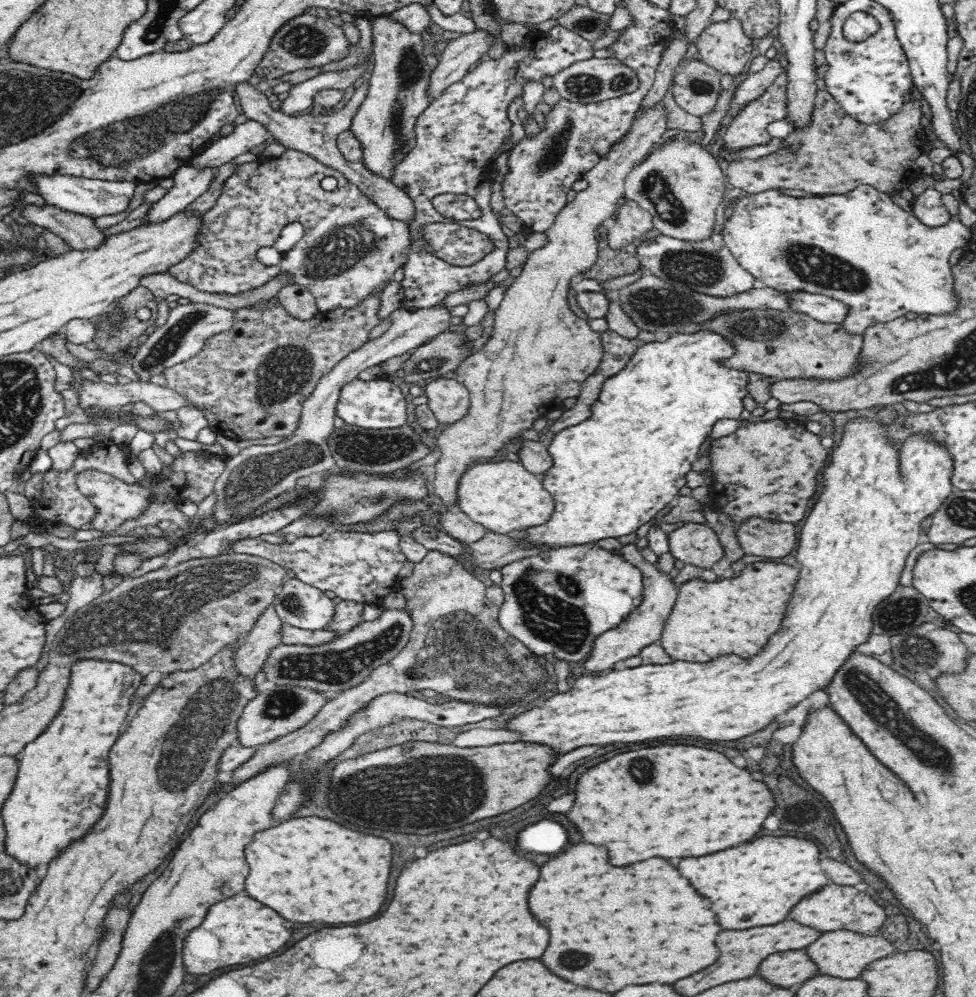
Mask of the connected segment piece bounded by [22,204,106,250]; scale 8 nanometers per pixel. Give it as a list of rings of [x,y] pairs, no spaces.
[[[46,204],[22,206],[22,217],[64,239],[72,249],[88,250],[105,244],[106,236],[96,228],[95,220],[82,214],[66,212]]]

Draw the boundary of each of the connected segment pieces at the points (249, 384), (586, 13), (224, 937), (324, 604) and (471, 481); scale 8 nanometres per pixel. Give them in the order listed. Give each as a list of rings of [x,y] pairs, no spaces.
[[[380,291],[370,293],[354,308],[319,311],[310,320],[294,318],[280,304],[267,309],[236,309],[233,325],[228,330],[210,335],[199,354],[164,370],[166,384],[200,410],[217,435],[234,440],[288,436],[296,430],[303,402],[312,394],[318,381],[340,360],[369,341],[370,331],[380,322],[380,296]]]
[[[574,4],[566,14],[562,14],[560,18],[557,18],[557,21],[564,28],[574,31],[590,42],[594,42],[612,31],[608,27],[608,20],[611,16],[612,14],[600,16],[587,6]]]
[[[232,896],[208,910],[202,926],[188,932],[184,939],[183,965],[190,974],[210,974],[212,970],[252,962],[280,950],[292,936],[284,926],[284,918],[272,908],[260,904],[250,896]]]
[[[296,577],[284,582],[277,590],[273,605],[282,623],[306,630],[322,630],[332,620],[335,613],[336,600],[326,597],[324,591],[306,584]]]
[[[505,460],[476,463],[460,477],[455,508],[494,533],[511,536],[528,527],[544,524],[553,513],[555,502],[544,489],[542,477],[528,472],[521,463]]]

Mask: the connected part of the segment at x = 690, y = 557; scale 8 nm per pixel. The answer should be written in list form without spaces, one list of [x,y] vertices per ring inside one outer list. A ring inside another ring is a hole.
[[[686,523],[668,534],[669,552],[678,564],[712,568],[724,557],[723,546],[713,527]]]

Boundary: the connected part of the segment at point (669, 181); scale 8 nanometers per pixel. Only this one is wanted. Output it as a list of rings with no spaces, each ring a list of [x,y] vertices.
[[[686,132],[669,133],[662,143],[655,146],[654,150],[652,150],[638,165],[635,165],[628,173],[625,180],[625,196],[636,202],[642,209],[648,210],[648,213],[650,213],[653,219],[653,227],[660,231],[662,235],[676,238],[677,240],[684,240],[685,242],[700,242],[700,240],[704,241],[704,238],[710,238],[713,235],[714,226],[716,225],[715,212],[717,206],[722,202],[722,196],[724,196],[726,191],[724,189],[724,184],[726,184],[727,178],[722,173],[722,169],[720,169],[716,158],[706,150],[706,147],[702,147],[699,139],[694,141],[690,139],[690,135],[688,137],[685,136],[685,133]]]

